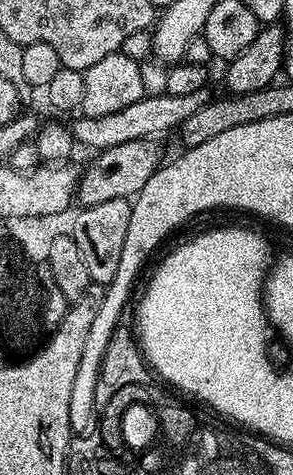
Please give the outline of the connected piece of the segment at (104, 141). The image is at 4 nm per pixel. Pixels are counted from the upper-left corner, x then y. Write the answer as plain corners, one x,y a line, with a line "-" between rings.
208,87
195,90
195,94
171,94
164,92
158,96
144,96
139,102
131,102
131,106
123,106
123,110
115,110
115,114
102,116
82,115
81,120
71,124
74,141
78,145
86,144
92,150
123,146
123,142
135,142
150,138
161,138
164,132
176,133
191,114
203,110
211,101

